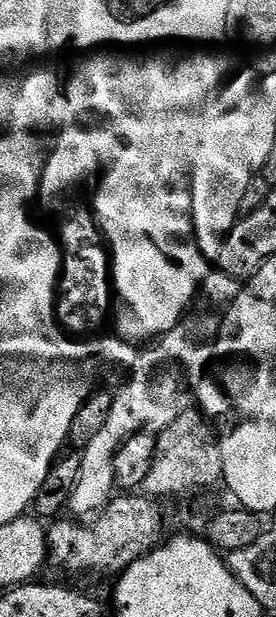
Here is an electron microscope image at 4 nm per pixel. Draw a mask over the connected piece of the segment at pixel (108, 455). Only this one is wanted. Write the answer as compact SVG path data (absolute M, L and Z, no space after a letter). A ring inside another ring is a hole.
M214 314L190 317L183 317L176 328L161 335L160 340L155 341L149 347L151 350L135 364L130 379L114 394L108 424L104 424L103 430L92 439L92 444L81 451L80 476L68 507L75 519L86 520L97 515L115 497L114 457L126 439L135 438L137 434L156 436L168 428L172 420L184 416L184 412L195 405L196 387L207 377L208 367L215 361L213 345L218 336L220 318Z

